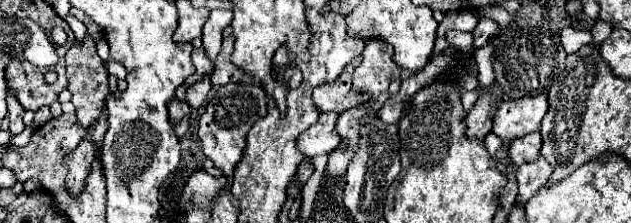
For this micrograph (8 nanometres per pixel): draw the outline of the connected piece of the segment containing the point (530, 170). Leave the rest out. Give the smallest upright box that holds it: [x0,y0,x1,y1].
[515,158,553,204]

